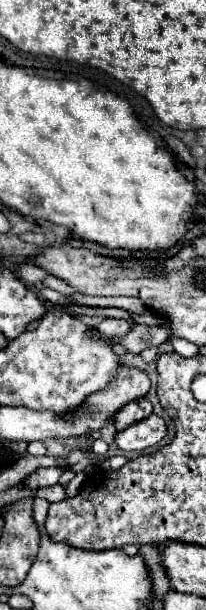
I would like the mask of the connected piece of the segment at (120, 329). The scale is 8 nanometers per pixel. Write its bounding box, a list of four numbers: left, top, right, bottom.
[100,319,130,337]

